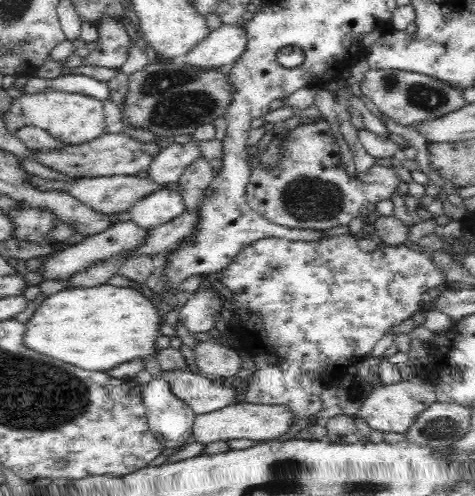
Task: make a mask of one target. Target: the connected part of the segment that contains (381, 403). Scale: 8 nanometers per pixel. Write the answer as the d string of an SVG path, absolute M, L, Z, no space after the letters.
M416 376L396 384L380 383L380 387L372 389L368 398L364 400L356 418L362 417L376 437L388 432L404 434L410 426L413 426L418 414L422 414L434 402L436 402L436 389L423 376Z

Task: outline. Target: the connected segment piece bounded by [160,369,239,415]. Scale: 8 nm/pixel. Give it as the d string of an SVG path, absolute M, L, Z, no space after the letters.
M187 369L164 371L160 376L170 383L172 393L197 415L208 414L239 401L238 391L220 379L195 374Z

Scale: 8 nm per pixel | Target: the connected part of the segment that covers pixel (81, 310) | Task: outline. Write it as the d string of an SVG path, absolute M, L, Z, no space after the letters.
M108 284L91 288L69 288L47 296L40 302L40 306L25 324L24 344L66 364L74 364L84 370L106 372L134 358L148 360L157 356L159 351L156 350L156 338L161 335L160 325L164 321L161 315L160 310L135 288L118 288Z

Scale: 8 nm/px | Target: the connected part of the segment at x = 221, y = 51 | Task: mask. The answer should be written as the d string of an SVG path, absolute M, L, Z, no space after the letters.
M242 23L223 24L210 31L206 38L192 49L184 59L196 69L219 69L232 64L246 50L246 35Z

